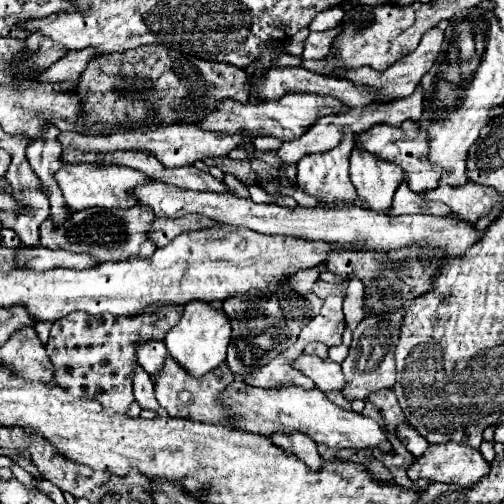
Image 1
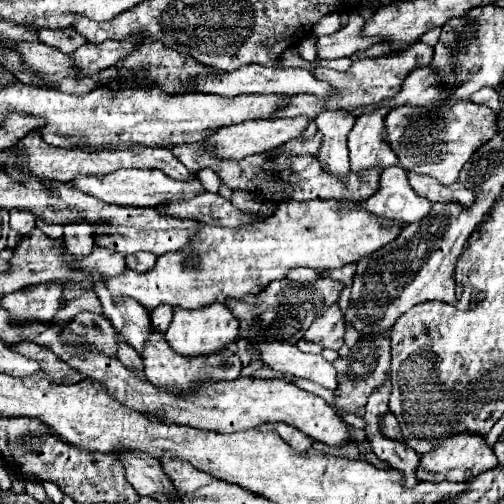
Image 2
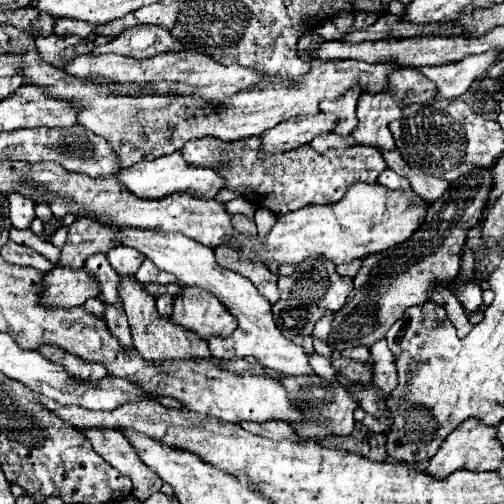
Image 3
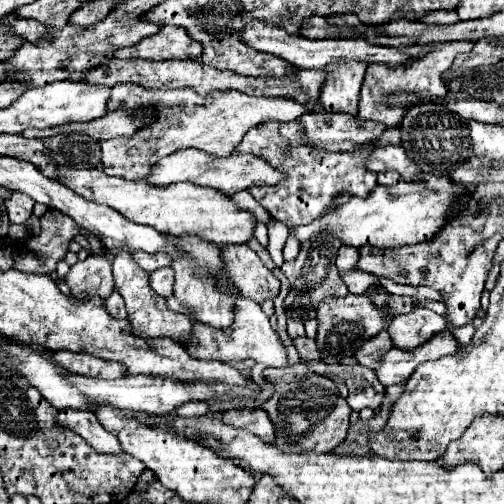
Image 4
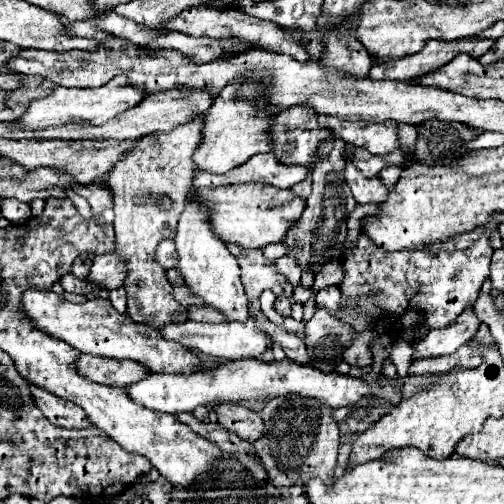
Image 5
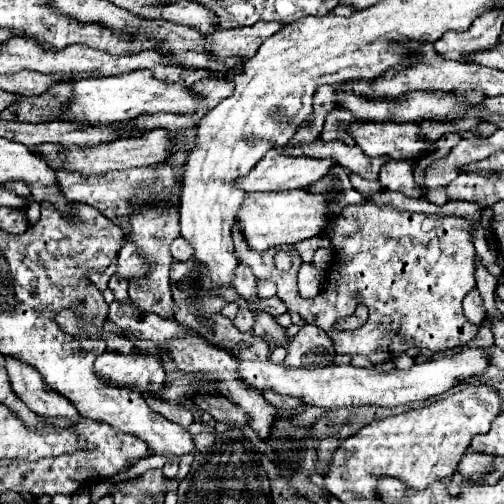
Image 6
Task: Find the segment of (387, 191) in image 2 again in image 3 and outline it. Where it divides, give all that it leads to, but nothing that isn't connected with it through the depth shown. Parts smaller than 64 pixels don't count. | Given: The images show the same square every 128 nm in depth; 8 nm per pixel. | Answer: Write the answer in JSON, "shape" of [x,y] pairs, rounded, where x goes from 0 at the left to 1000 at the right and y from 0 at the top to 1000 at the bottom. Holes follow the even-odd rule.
{"shape":[[[766,333],[766,337],[762,337],[754,349],[750,349],[750,365],[766,369],[766,373],[774,373],[774,377],[817,381],[817,373],[813,373],[813,361],[810,361],[802,349],[794,349],[794,345],[786,345],[782,337],[774,337],[774,333]]]}

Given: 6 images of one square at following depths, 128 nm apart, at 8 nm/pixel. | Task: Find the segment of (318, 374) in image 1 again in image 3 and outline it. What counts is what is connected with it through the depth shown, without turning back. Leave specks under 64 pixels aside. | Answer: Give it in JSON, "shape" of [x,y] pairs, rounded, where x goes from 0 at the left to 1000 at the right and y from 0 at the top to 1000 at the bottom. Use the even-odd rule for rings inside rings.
{"shape":[[[238,452],[238,480],[246,488],[262,488],[270,496],[278,496],[286,508],[294,508],[317,536],[329,536],[337,544],[345,544],[365,567],[393,567],[401,575],[421,579],[472,635],[472,651],[452,667],[452,671],[429,671],[429,675],[413,675],[413,687],[421,690],[421,706],[429,710],[448,710],[448,714],[464,714],[464,710],[492,710],[504,706],[520,726],[540,730],[548,738],[563,738],[571,746],[619,746],[623,734],[615,730],[615,706],[587,687],[579,675],[556,667],[556,655],[548,651],[548,639],[540,631],[540,603],[532,595],[524,595],[504,563],[476,548],[472,540],[437,532],[429,512],[425,512],[425,496],[393,484],[381,472],[369,468],[341,468],[341,464],[306,464],[306,460],[278,460],[270,452]]]}

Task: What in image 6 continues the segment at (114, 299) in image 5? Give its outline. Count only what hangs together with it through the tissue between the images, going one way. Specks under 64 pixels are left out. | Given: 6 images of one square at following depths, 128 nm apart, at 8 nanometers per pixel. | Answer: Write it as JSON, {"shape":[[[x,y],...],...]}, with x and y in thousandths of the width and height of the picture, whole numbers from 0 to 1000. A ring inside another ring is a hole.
{"shape":[[[222,548],[218,560],[214,560],[214,571],[226,579],[226,591],[234,599],[250,599],[254,595],[254,556],[234,552],[234,548]]]}

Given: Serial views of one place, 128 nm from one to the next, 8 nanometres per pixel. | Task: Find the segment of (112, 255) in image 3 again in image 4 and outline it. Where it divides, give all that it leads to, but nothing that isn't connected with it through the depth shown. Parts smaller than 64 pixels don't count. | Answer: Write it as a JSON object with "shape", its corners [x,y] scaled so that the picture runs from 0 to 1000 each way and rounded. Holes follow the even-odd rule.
{"shape":[[[278,496],[262,500],[262,512],[290,540],[302,540],[302,536],[310,536],[317,528],[333,528],[333,516],[325,516],[325,508],[294,508],[290,500],[278,500]]]}

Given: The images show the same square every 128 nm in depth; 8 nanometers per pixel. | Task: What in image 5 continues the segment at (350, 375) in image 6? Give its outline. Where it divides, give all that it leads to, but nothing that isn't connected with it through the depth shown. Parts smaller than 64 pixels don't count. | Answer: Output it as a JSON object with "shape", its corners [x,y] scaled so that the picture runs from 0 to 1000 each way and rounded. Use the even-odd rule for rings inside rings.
{"shape":[[[464,714],[448,718],[444,726],[433,726],[413,738],[385,738],[385,742],[294,742],[290,750],[262,758],[250,766],[254,786],[298,813],[353,821],[353,817],[381,817],[389,806],[433,806],[440,798],[496,798],[512,790],[540,790],[540,786],[563,786],[563,782],[595,782],[595,786],[619,786],[631,794],[643,794],[643,802],[655,802],[659,810],[698,806],[714,786],[746,786],[774,794],[778,802],[794,798],[794,778],[782,770],[778,758],[754,762],[754,758],[718,758],[714,750],[683,746],[671,738],[635,738],[627,730],[595,726],[579,714],[560,718],[516,718],[516,714]]]}

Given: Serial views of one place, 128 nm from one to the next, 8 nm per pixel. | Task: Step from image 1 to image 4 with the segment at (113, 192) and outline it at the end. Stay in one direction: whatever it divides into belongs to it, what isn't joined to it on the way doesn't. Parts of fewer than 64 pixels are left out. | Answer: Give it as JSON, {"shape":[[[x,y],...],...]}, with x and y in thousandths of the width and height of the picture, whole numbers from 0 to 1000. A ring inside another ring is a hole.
{"shape":[[[369,294],[369,298],[353,298],[337,310],[325,310],[321,321],[306,325],[294,341],[294,349],[286,353],[294,365],[302,369],[337,369],[337,365],[353,365],[353,361],[381,361],[389,369],[413,369],[425,373],[448,389],[488,377],[500,365],[548,365],[556,361],[563,349],[544,337],[528,317],[500,310],[500,306],[456,306],[448,313],[433,313],[421,306],[409,306],[401,298],[389,294]]]}

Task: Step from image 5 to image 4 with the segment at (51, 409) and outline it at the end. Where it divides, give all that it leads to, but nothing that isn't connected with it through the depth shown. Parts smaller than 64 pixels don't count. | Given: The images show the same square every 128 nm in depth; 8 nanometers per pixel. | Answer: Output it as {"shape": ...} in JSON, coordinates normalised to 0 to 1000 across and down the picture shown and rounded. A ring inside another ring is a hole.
{"shape":[[[127,813],[115,821],[115,841],[139,849],[143,857],[159,861],[190,897],[198,901],[242,901],[242,885],[230,865],[222,865],[190,829],[187,817],[159,817],[159,813]]]}

